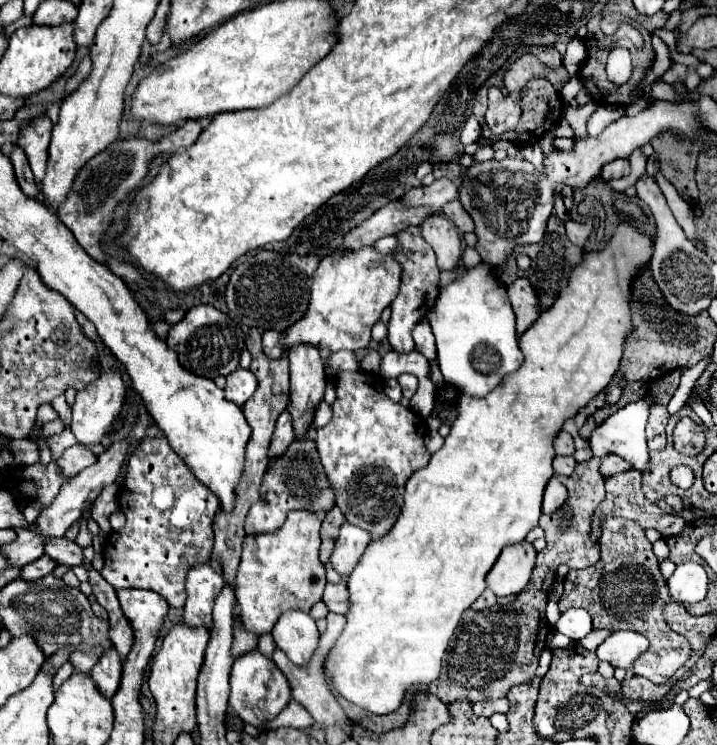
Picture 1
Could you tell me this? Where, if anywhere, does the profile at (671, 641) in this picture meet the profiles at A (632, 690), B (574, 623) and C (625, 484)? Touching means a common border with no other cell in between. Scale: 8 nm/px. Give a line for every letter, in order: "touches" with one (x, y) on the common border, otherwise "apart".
A: touches (651, 680)
B: touches (586, 610)
C: touches (620, 516)

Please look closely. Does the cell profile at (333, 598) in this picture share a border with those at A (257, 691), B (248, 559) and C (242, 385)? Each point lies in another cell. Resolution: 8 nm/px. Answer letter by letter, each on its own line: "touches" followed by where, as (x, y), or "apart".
A: apart
B: touches (323, 590)
C: apart

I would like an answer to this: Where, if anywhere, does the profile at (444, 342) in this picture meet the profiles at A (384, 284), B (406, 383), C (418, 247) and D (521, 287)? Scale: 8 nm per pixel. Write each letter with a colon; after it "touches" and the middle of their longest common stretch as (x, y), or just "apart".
A: apart
B: apart
C: touches (434, 303)
D: touches (512, 310)

